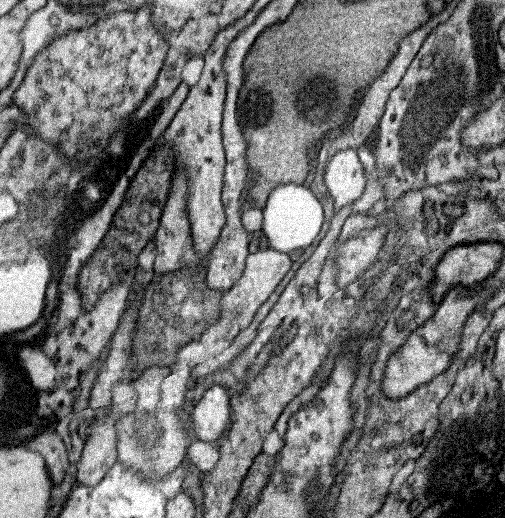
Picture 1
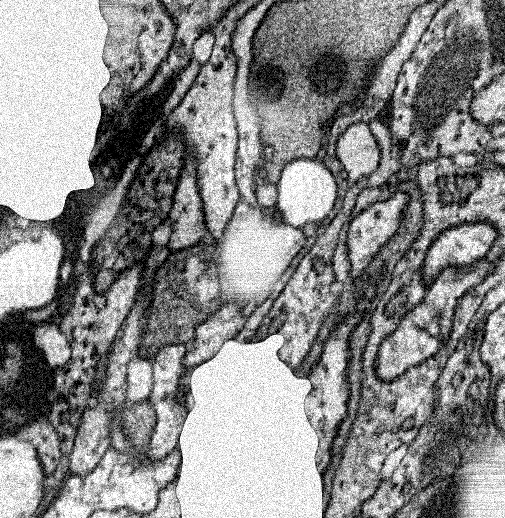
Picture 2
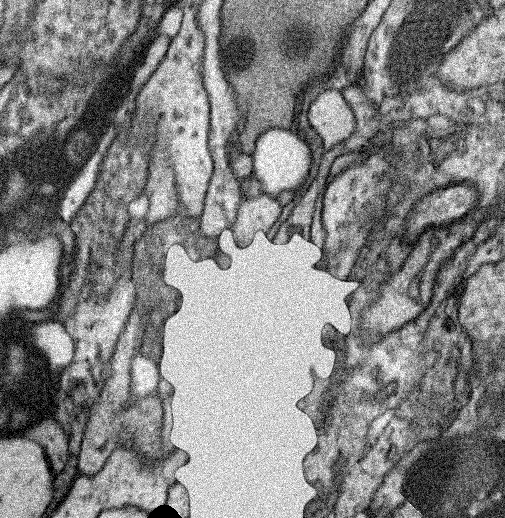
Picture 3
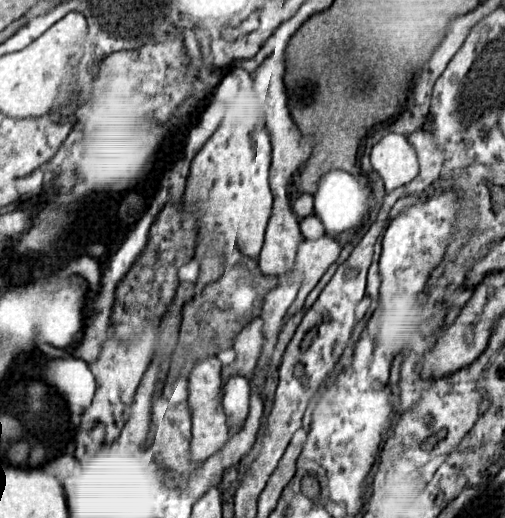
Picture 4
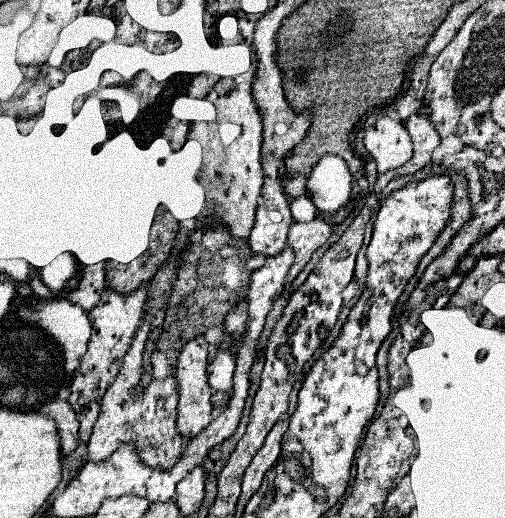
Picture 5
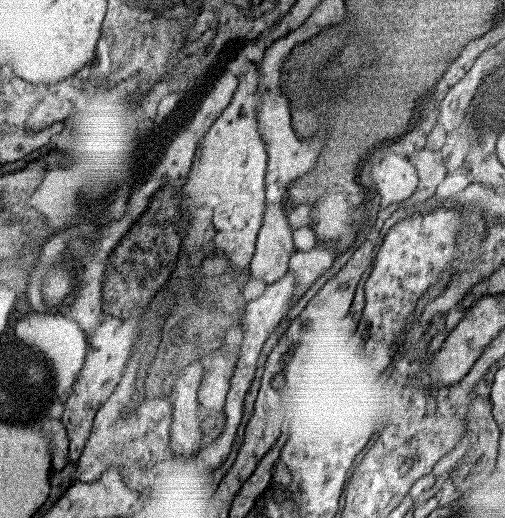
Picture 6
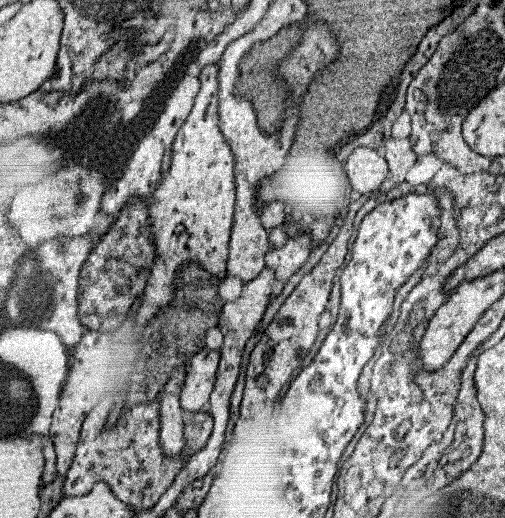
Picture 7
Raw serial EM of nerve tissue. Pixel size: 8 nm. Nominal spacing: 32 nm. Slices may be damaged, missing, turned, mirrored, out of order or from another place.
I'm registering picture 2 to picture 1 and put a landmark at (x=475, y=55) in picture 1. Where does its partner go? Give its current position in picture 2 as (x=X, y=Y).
(x=486, y=27)

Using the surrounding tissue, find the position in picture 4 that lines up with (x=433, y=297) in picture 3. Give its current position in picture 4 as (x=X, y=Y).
(x=487, y=344)

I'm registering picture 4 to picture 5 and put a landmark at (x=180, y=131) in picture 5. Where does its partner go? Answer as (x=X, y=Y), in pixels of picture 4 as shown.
(x=179, y=183)

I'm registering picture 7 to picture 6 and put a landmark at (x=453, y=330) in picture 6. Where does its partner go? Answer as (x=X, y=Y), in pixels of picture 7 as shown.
(x=432, y=317)

